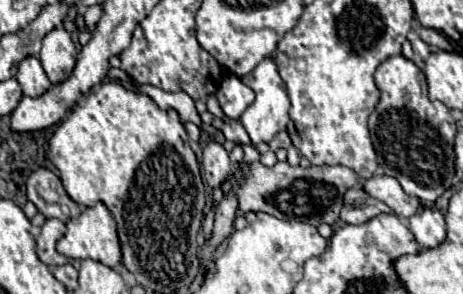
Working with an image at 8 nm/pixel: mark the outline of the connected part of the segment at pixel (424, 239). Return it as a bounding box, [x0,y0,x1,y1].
[409,207,447,249]

